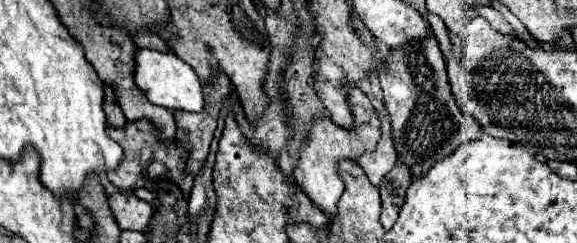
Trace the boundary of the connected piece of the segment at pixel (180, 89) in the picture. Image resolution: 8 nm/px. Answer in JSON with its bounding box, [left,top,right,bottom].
[136,48,204,112]

